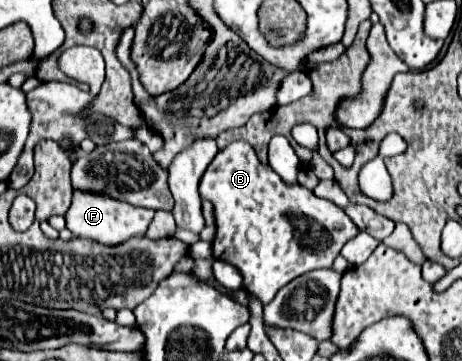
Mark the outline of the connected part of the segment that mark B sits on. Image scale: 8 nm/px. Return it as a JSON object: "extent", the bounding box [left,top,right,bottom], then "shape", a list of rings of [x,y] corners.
{"extent":[200,142,360,304],"shape":[[[232,142],[226,150],[216,154],[202,176],[200,196],[210,200],[216,212],[216,240],[212,244],[214,258],[236,266],[244,278],[242,288],[256,296],[262,304],[268,304],[276,292],[296,276],[318,268],[330,268],[342,246],[360,232],[346,212],[336,204],[314,196],[304,186],[284,184],[270,166],[264,166],[256,158],[254,148],[250,148],[246,142]]]}

